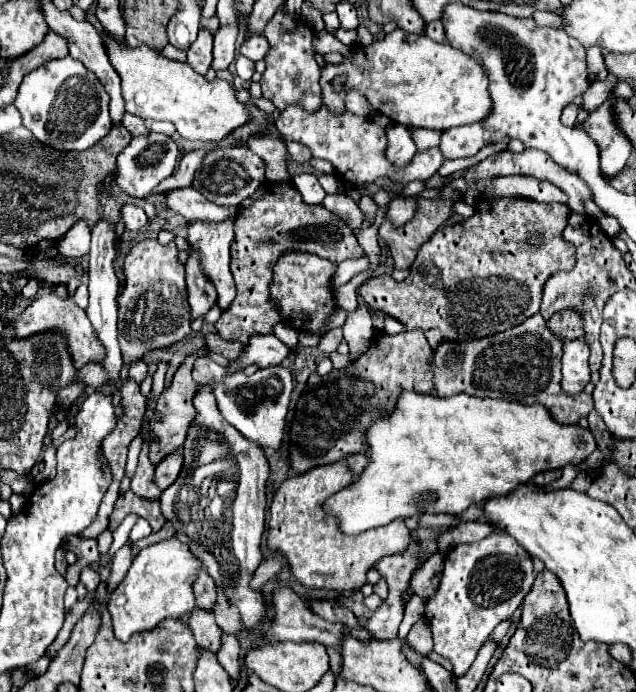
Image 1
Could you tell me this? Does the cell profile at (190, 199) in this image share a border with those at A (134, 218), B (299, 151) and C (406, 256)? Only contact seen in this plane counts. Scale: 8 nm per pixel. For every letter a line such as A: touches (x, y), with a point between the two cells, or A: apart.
A: apart
B: apart
C: apart

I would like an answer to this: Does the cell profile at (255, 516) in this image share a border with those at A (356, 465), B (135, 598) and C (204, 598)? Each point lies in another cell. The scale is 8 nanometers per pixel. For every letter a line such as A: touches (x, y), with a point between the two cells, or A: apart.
A: apart
B: touches (190, 549)
C: touches (210, 576)

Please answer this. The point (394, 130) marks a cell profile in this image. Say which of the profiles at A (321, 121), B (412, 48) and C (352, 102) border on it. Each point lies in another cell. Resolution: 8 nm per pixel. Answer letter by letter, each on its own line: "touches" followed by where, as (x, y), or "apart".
A: touches (390, 160)
B: touches (402, 123)
C: apart

